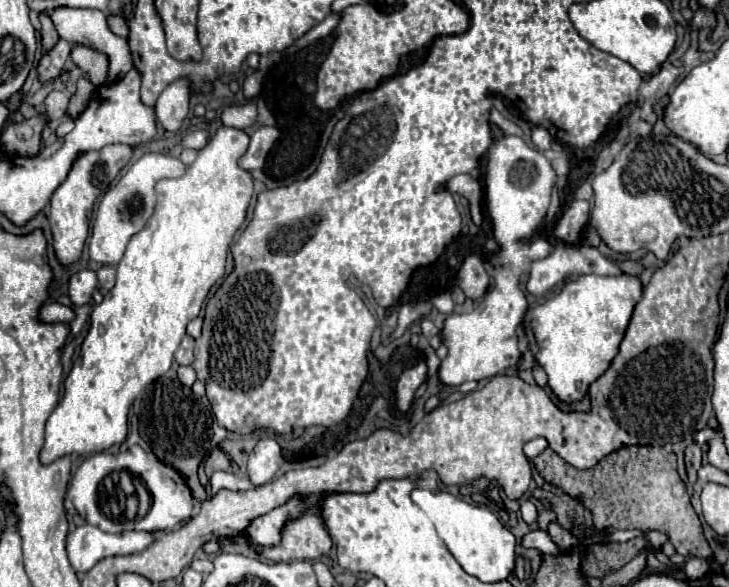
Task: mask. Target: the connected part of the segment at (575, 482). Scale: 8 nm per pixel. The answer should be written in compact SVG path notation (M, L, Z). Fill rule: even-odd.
M628 446L608 454L590 470L578 470L566 464L554 450L546 448L538 454L532 464L540 476L564 488L568 494L578 496L584 506L592 512L596 530L602 528L640 528L640 530L660 530L668 534L670 542L676 546L678 554L710 558L710 546L704 538L704 530L698 514L690 504L684 482L676 472L674 452L652 446Z

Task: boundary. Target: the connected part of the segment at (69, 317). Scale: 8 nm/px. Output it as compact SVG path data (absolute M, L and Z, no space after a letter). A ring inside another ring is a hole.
M48 302L40 310L40 320L44 320L44 322L72 322L74 316L76 314L70 306L64 306L58 302Z

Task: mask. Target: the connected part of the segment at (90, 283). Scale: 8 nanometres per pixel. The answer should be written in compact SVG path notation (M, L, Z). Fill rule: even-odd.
M80 270L70 278L70 286L68 286L68 296L72 300L72 304L80 306L90 302L94 290L98 288L98 276L92 270Z

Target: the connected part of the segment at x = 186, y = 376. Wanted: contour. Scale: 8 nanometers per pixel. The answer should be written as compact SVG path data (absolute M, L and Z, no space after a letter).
M178 366L176 372L178 372L178 380L180 380L182 384L186 384L186 386L192 386L192 384L194 384L196 372L194 372L192 366Z

